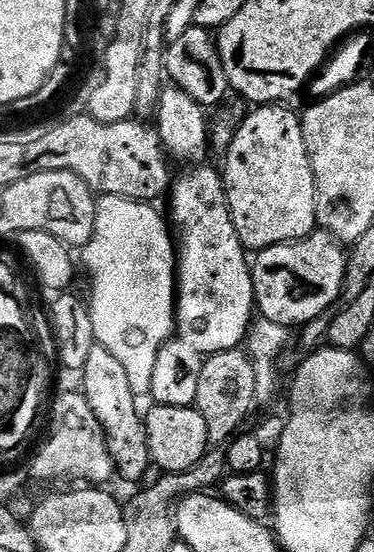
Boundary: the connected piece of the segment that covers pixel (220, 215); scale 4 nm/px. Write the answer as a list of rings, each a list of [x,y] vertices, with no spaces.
[[[166,87],[161,93],[155,114],[155,128],[157,134],[161,136],[161,144],[165,146],[168,156],[174,162],[182,161],[185,165],[193,165],[171,185],[171,198],[173,197],[171,229],[175,234],[177,255],[177,324],[175,335],[170,337],[168,343],[161,348],[159,359],[155,363],[155,375],[151,377],[148,388],[148,392],[153,393],[152,400],[158,405],[167,407],[196,406],[199,395],[199,375],[203,372],[205,358],[212,357],[214,353],[238,348],[248,338],[255,321],[253,270],[245,244],[239,239],[229,210],[222,170],[201,165],[208,159],[209,153],[211,154],[211,121],[205,118],[205,113],[207,113],[206,106],[195,103],[195,99],[187,95],[187,91]]]

